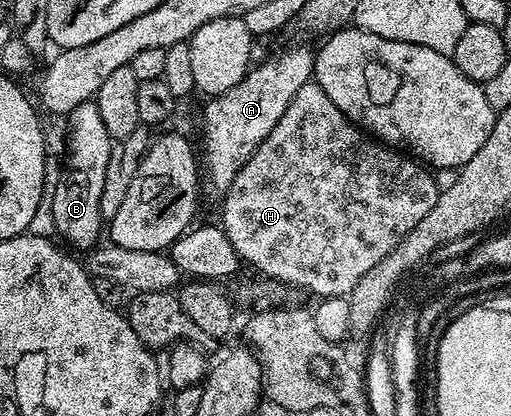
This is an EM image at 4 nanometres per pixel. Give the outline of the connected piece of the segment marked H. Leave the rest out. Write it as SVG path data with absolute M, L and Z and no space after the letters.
M306 84L302 91L298 91L298 95L294 95L294 99L290 99L290 107L286 107L282 119L274 123L270 135L266 135L264 142L252 152L248 162L238 171L238 175L234 175L234 183L230 183L227 193L223 194L224 234L230 239L230 243L234 243L234 251L238 251L241 262L245 266L253 265L260 272L257 274L273 281L281 281L289 287L297 285L300 289L309 289L310 292L317 293L317 298L320 299L343 297L352 292L358 279L362 279L362 275L366 275L366 271L370 271L374 263L382 263L382 259L386 259L386 255L390 255L390 251L398 247L400 240L396 237L396 189L408 187L408 167L412 160L411 156L383 143L377 143L371 136L361 132L346 115L342 115L342 111L338 111L338 107L334 107L330 95L326 95L320 85Z

